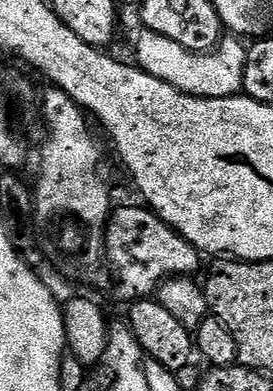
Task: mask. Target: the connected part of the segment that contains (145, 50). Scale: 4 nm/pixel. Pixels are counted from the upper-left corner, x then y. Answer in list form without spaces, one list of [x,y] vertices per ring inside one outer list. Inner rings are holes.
[[[142,30],[139,33],[138,41],[134,44],[134,52],[138,55],[136,64],[148,74],[152,74],[152,78],[160,78],[160,82],[168,82],[189,96],[228,98],[242,92],[247,45],[241,39],[223,39],[218,47],[210,52],[190,52],[184,46],[155,32]]]

